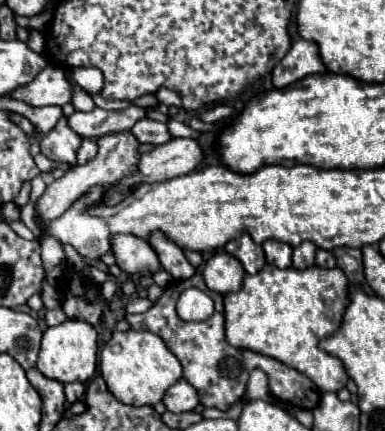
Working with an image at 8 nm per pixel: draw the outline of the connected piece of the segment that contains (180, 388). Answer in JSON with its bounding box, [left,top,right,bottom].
[163,379,199,413]

